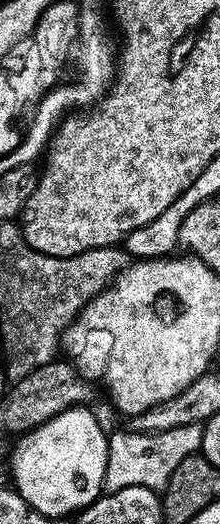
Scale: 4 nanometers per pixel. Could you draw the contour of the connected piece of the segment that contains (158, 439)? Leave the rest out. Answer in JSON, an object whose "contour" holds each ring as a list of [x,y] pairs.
{"contour":[[[198,422],[181,425],[179,428],[154,431],[146,435],[144,431],[124,429],[107,440],[107,468],[104,488],[108,492],[120,491],[126,487],[147,487],[156,493],[166,488],[173,469],[185,461],[185,457],[196,454],[201,448],[203,428]]]}

